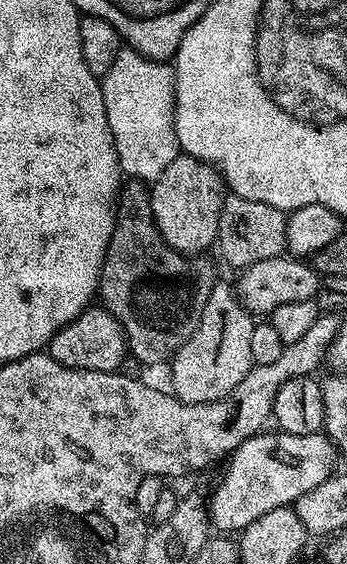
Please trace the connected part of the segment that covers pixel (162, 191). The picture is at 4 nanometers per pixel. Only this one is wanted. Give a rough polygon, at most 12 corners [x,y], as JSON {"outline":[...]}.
{"outline":[[179,154],[149,188],[173,250],[216,243],[225,195],[218,168]]}

